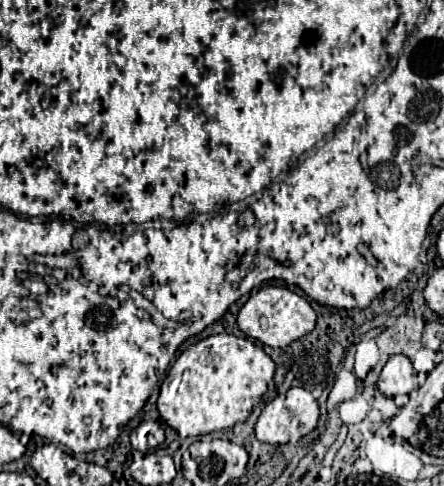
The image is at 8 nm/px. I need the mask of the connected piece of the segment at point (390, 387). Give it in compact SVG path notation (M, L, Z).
M402 354L392 356L380 374L378 388L388 398L392 398L396 394L410 394L412 390L416 390L418 376L412 368L412 362Z

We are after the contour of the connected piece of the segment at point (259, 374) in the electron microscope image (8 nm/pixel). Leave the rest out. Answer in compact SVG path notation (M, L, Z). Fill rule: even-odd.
M233 334L208 336L188 346L168 370L168 376L160 386L158 412L180 438L196 438L232 428L238 422L246 422L252 408L266 394L272 376L272 358L252 340Z

